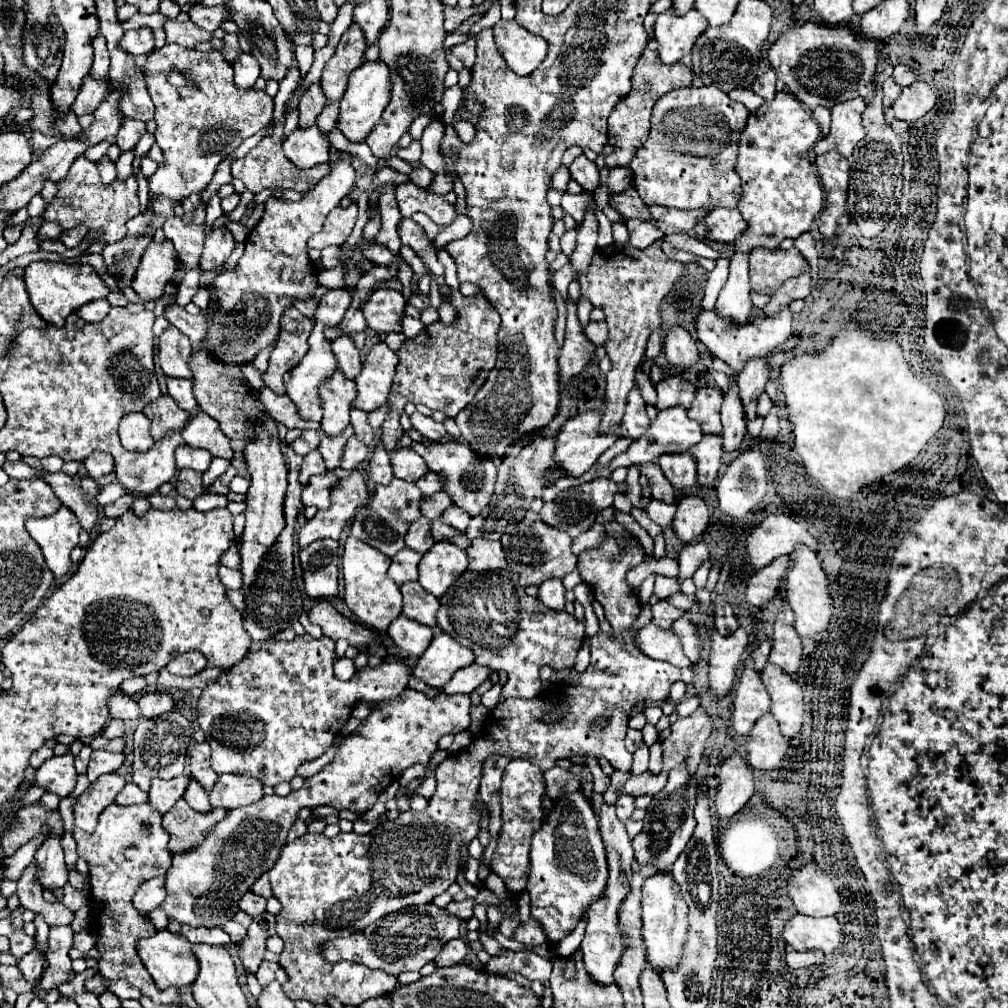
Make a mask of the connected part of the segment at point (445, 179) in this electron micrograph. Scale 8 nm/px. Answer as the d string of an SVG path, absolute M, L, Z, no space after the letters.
M436 174L434 178L434 184L430 184L428 190L436 192L436 194L448 194L452 190L452 176L446 176L446 174Z

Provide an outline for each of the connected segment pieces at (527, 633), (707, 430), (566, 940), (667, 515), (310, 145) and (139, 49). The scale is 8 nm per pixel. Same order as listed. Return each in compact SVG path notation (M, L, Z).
M508 568L496 572L496 588L478 588L482 586L482 582L476 582L476 580L478 578L474 572L466 572L454 584L454 588L462 586L464 592L458 596L454 592L448 592L440 598L440 604L442 604L438 610L440 630L450 634L462 646L470 648L476 656L476 664L508 672L508 682L504 684L504 692L502 692L504 698L536 698L538 696L538 670L542 666L550 666L554 670L564 670L564 668L574 666L576 652L580 650L584 642L584 622L576 620L576 628L574 628L574 616L570 616L568 612L548 610L540 602L540 598L528 596L526 590L518 584L518 576L510 572Z
M700 388L688 410L688 416L702 426L704 434L720 434L722 432L720 408L722 392L718 388Z
M586 916L578 922L578 926L576 926L574 932L570 932L568 936L564 936L564 938L554 946L556 954L560 954L560 956L570 956L570 954L574 954L574 952L580 948L580 942L582 942L582 938L584 938L584 930L586 930Z
M650 498L646 512L648 512L648 516L650 516L656 524L666 526L666 524L672 522L672 516L674 516L674 512L676 512L676 504L666 504L666 502L662 502L662 500Z
M316 126L306 130L294 130L284 142L286 158L300 170L330 160L330 142L320 134Z
M144 26L144 28L136 28L136 30L128 30L122 38L122 48L134 56L138 54L146 54L154 48L154 34L152 28Z

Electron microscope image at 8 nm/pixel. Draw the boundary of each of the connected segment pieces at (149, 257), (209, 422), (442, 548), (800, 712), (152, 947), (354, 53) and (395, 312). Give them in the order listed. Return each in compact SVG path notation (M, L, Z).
M172 240L152 242L142 256L142 266L138 266L138 278L134 278L134 290L142 302L156 300L164 294L166 284L174 278L180 260Z
M202 410L190 418L190 422L182 430L182 438L190 448L204 448L212 456L222 456L222 458L232 458L232 448L230 448L230 438L222 434L218 422L204 414Z
M436 542L420 560L420 578L424 590L442 596L454 580L468 568L466 552L452 542Z
M770 662L764 666L760 676L772 698L770 714L778 720L782 734L788 738L796 736L802 728L804 716L804 694L800 684L788 672Z
M152 936L138 942L138 956L158 990L190 986L198 976L198 962L186 936Z
M352 22L352 26L342 34L334 56L328 60L322 72L320 86L328 102L338 102L344 96L348 76L362 64L366 48L368 44L362 30L358 30L358 26Z
M378 288L362 304L362 314L366 324L376 332L402 332L400 320L404 316L406 300L398 290Z

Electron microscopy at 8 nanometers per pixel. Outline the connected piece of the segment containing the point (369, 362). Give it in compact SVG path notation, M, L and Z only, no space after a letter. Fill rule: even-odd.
M378 342L366 354L362 362L362 370L356 376L358 396L352 402L352 406L364 412L372 412L384 406L388 392L392 388L396 364L398 364L398 356L384 342Z

